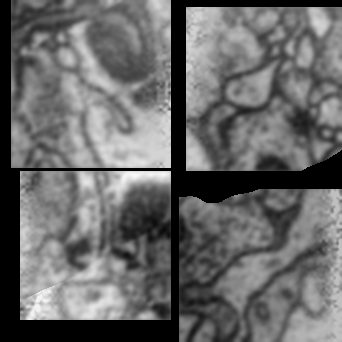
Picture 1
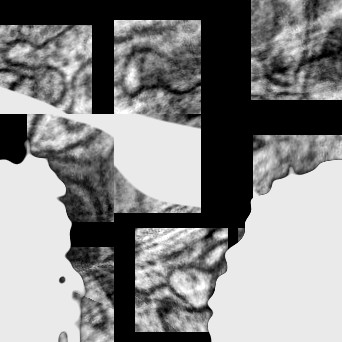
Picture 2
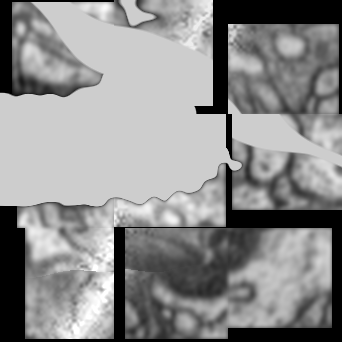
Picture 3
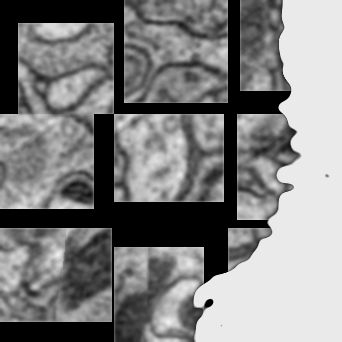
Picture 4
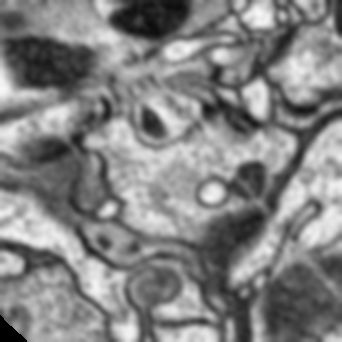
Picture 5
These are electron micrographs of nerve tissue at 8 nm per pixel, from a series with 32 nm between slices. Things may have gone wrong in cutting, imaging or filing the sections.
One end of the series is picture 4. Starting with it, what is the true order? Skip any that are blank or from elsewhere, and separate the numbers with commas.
4, 5, 2, 1, 3

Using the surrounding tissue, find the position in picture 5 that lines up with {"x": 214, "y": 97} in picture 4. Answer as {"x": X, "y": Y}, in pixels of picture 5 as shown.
{"x": 97, "y": 212}

